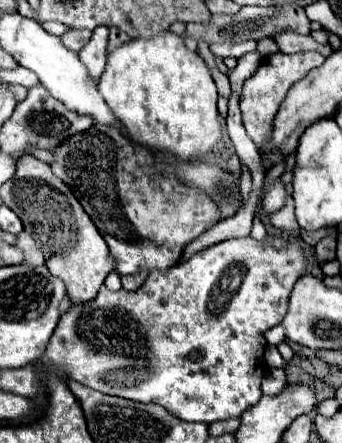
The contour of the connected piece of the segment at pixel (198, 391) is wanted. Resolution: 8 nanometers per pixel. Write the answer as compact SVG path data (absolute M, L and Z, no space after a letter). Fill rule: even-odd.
M267 234L263 242L249 236L219 242L197 252L189 260L175 264L167 274L151 272L145 284L135 292L123 288L111 292L103 286L91 302L73 304L61 316L41 362L53 362L53 368L61 372L59 376L73 378L103 394L145 404L161 404L173 416L187 422L211 424L241 416L261 400L261 380L267 370L263 366L263 352L267 348L263 334L281 324L293 284L307 272L309 264L323 266L325 260L271 234ZM125 314L139 322L139 336L133 336L133 320L125 320Z

